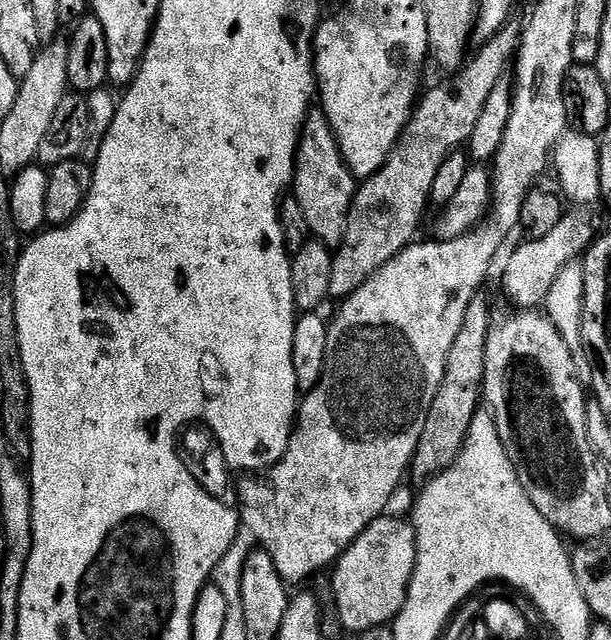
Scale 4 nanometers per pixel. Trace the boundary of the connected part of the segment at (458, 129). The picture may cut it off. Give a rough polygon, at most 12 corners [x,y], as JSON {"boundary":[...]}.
{"boundary":[[509,19],[417,100],[359,182],[329,298],[354,295],[417,240],[434,175],[474,135],[516,60]]}

